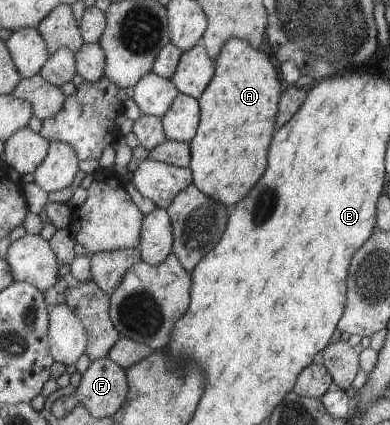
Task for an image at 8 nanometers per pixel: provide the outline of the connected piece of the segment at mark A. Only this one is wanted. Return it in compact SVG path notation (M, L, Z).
M233 37L215 58L215 75L198 99L200 127L190 141L192 183L203 193L231 208L239 203L267 169L267 147L275 133L281 81L265 50Z

